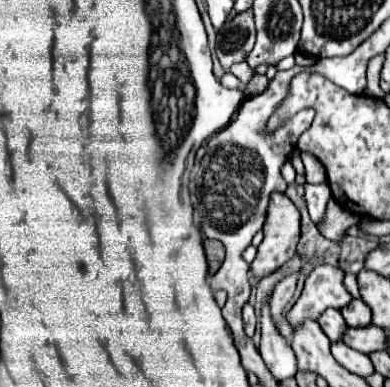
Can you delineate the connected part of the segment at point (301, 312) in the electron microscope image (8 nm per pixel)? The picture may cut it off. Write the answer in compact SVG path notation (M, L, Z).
M316 267L316 269L308 275L308 279L306 279L300 299L294 303L294 307L292 307L292 309L288 311L288 315L286 315L290 327L296 329L296 327L300 327L306 319L314 319L314 321L316 321L328 307L342 309L344 305L348 305L348 303L352 301L352 295L346 291L342 279L344 279L344 273L338 271L338 267Z

